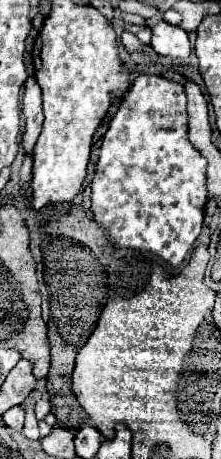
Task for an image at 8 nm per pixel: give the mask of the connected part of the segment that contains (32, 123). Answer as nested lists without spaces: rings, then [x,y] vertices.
[[[29,77],[25,83],[25,93],[23,93],[23,115],[25,115],[25,135],[23,135],[23,149],[31,151],[41,125],[43,125],[43,111],[41,111],[41,87],[39,83]]]

